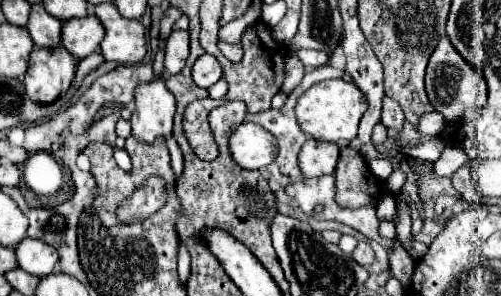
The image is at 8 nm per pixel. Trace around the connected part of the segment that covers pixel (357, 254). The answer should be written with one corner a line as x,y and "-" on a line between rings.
358,243
358,247
354,249
352,257
362,265
362,267
370,267
372,261
374,261
374,251
368,243

